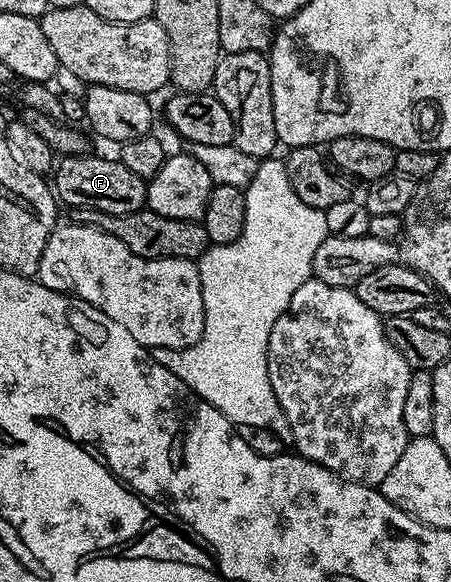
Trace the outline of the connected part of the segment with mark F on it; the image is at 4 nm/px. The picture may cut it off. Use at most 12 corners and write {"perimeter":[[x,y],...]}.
{"perimeter":[[62,157],[59,204],[109,215],[146,207],[147,180],[117,158]]}

